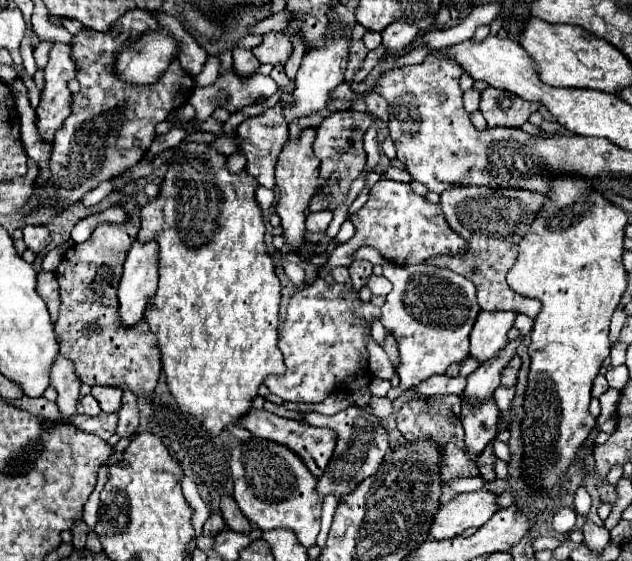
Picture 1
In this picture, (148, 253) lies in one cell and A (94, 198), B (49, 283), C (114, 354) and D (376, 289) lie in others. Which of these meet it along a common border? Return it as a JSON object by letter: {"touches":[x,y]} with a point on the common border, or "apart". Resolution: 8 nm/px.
{"A":"apart","B":"apart","C":{"touches":[120,280]},"D":"apart"}

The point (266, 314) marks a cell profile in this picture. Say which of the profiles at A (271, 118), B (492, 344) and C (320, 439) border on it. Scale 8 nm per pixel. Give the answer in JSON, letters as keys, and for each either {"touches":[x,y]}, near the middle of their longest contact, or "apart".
{"A":{"touches":[251,177]},"B":"apart","C":{"touches":[245,415]}}

